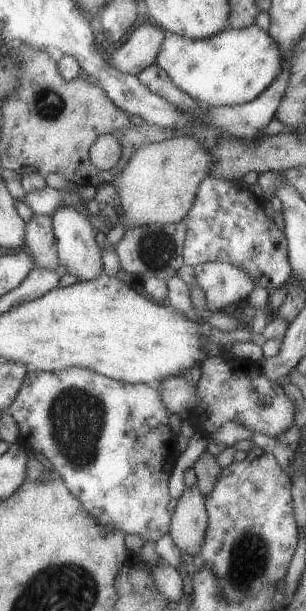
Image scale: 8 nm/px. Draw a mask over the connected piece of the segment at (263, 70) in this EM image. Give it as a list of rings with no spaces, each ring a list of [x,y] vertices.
[[[256,24],[235,30],[228,29],[203,40],[191,40],[176,34],[169,33],[160,44],[155,64],[162,68],[170,81],[180,91],[187,93],[194,100],[210,106],[233,106],[252,101],[265,90],[277,76],[280,65],[280,56],[274,40],[267,32],[259,29]]]

